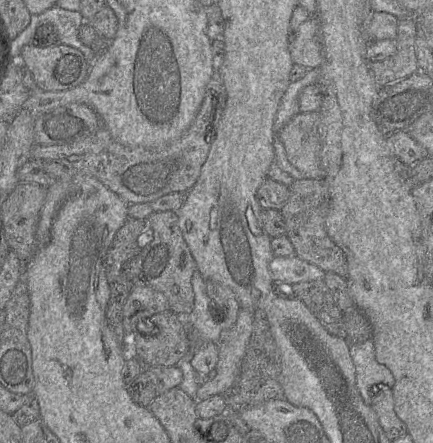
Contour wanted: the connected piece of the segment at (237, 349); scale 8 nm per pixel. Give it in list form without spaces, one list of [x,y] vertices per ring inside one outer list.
[[[241,308],[235,325],[221,332],[215,377],[199,387],[194,399],[196,403],[214,395],[223,395],[235,383],[250,341],[253,320],[254,312]]]

